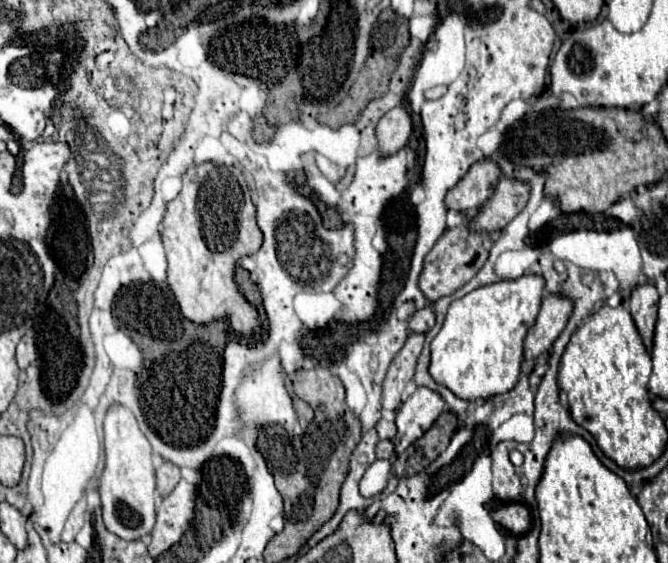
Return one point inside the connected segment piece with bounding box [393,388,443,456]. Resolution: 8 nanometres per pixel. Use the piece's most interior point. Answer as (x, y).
(420, 410)

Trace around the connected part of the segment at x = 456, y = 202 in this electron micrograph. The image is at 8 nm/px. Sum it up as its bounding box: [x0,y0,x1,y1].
[445,160,499,212]

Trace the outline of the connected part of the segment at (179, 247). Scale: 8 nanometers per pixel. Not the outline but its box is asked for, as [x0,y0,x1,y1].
[161,164,263,336]

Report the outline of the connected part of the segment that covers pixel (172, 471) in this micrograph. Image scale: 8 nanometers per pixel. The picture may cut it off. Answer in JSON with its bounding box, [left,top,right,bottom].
[157,462,181,496]

